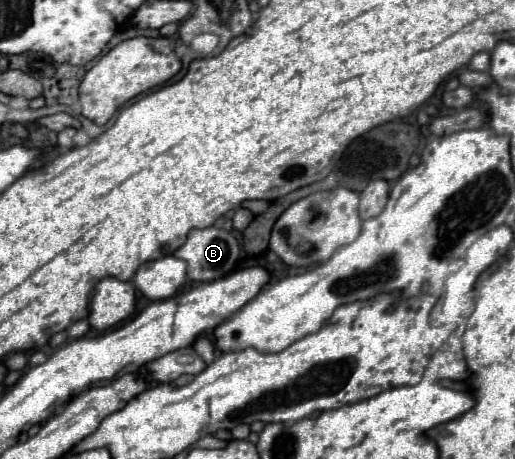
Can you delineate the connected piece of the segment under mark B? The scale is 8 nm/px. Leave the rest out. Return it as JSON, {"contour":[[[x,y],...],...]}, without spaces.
{"contour":[[[192,229],[174,257],[182,257],[182,261],[186,261],[188,279],[204,283],[220,279],[236,269],[240,245],[234,233],[226,229]]]}

